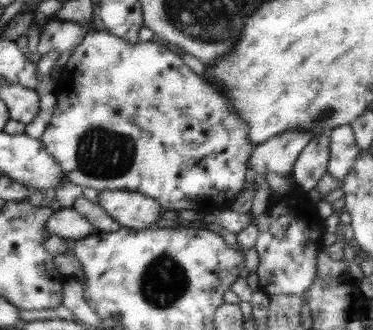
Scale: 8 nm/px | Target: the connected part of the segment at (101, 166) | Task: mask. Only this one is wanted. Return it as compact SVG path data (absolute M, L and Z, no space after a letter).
M93 32L81 41L77 46L67 63L63 67L69 76L70 87L61 94L60 100L57 100L55 112L51 116L49 124L45 132L42 134L41 141L45 145L45 149L49 151L51 156L57 159L57 163L61 165L65 178L77 186L83 188L95 188L95 190L129 190L150 196L161 203L163 210L174 212L177 210L198 210L209 211L218 205L229 207L243 190L245 190L245 180L247 180L247 162L253 145L247 139L249 136L249 125L247 121L243 121L237 111L231 105L231 99L227 95L223 95L217 87L213 87L211 82L207 83L201 75L197 75L191 71L189 67L183 63L180 55L173 53L166 45L161 45L156 39L149 42L137 42L137 44L129 44L114 35L107 32Z

